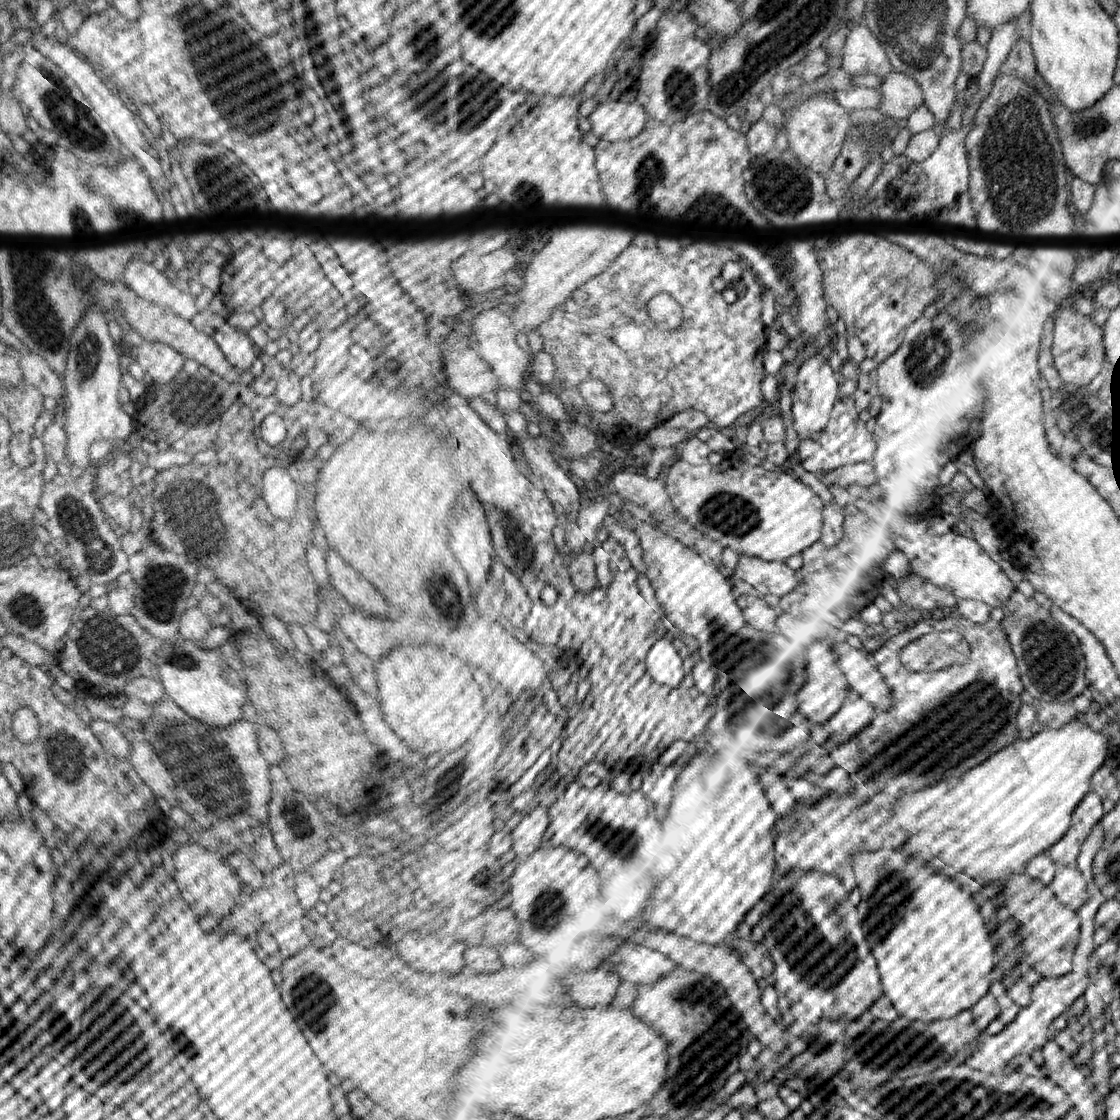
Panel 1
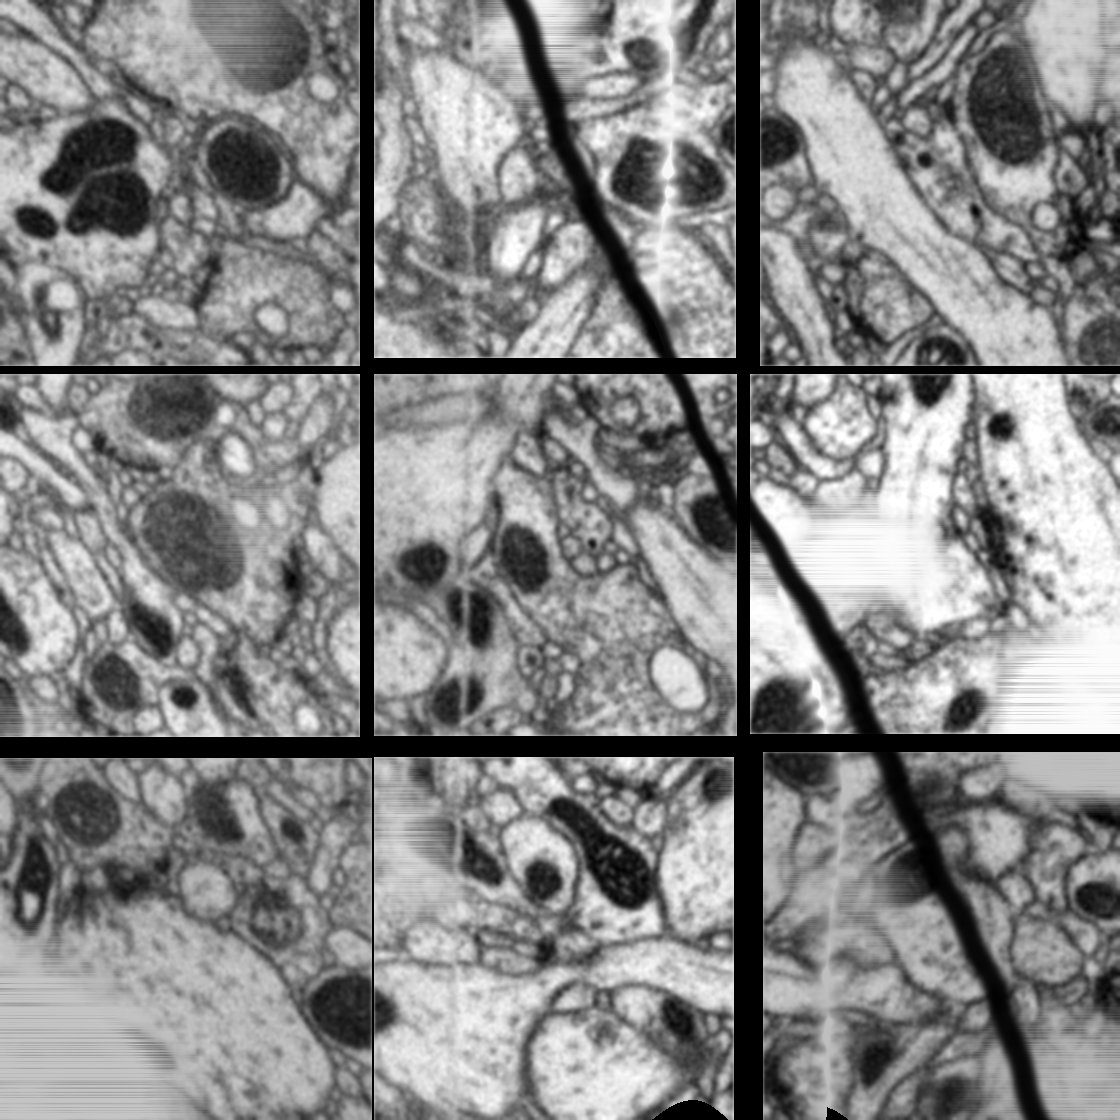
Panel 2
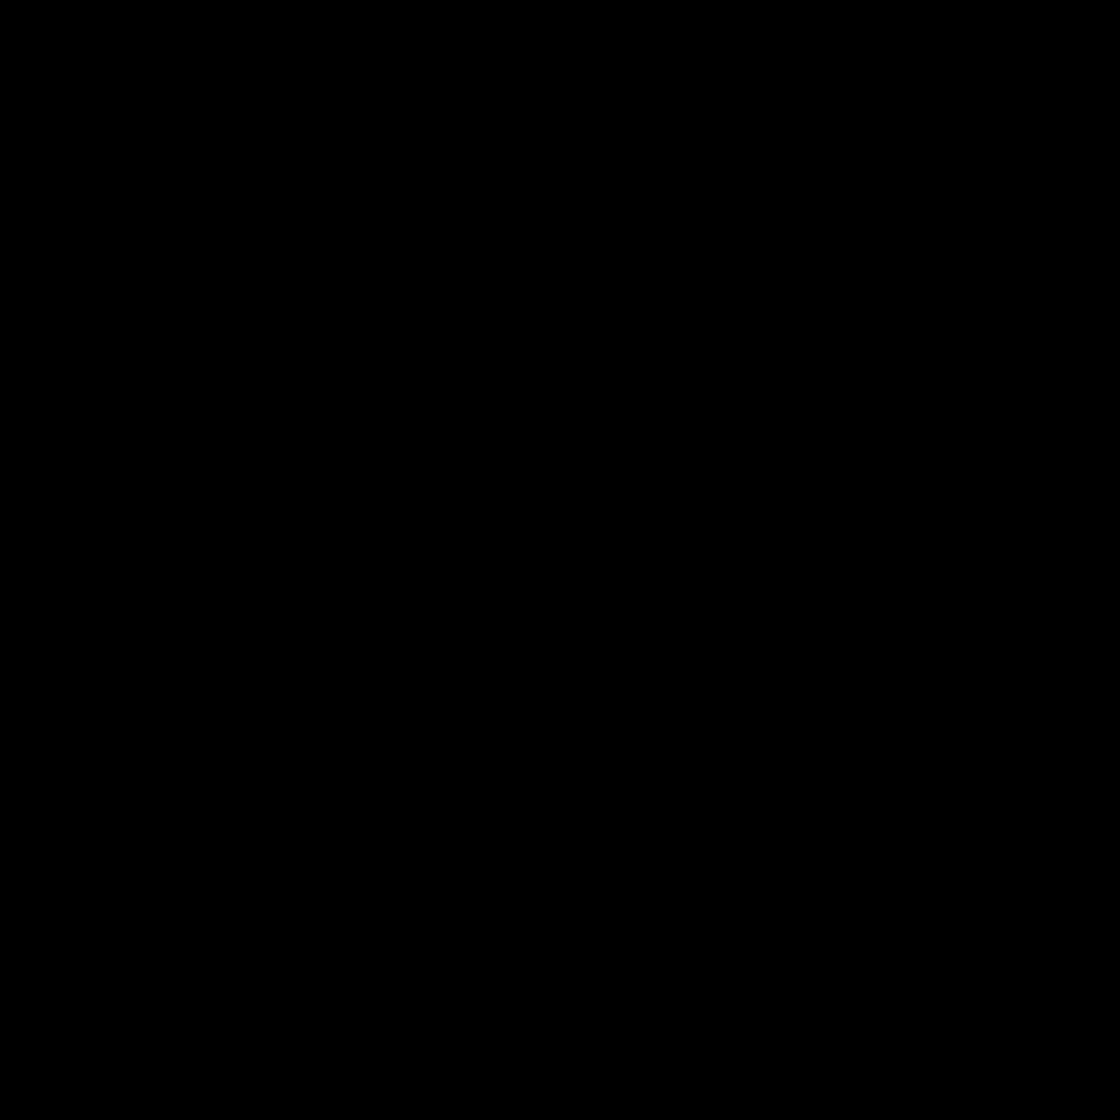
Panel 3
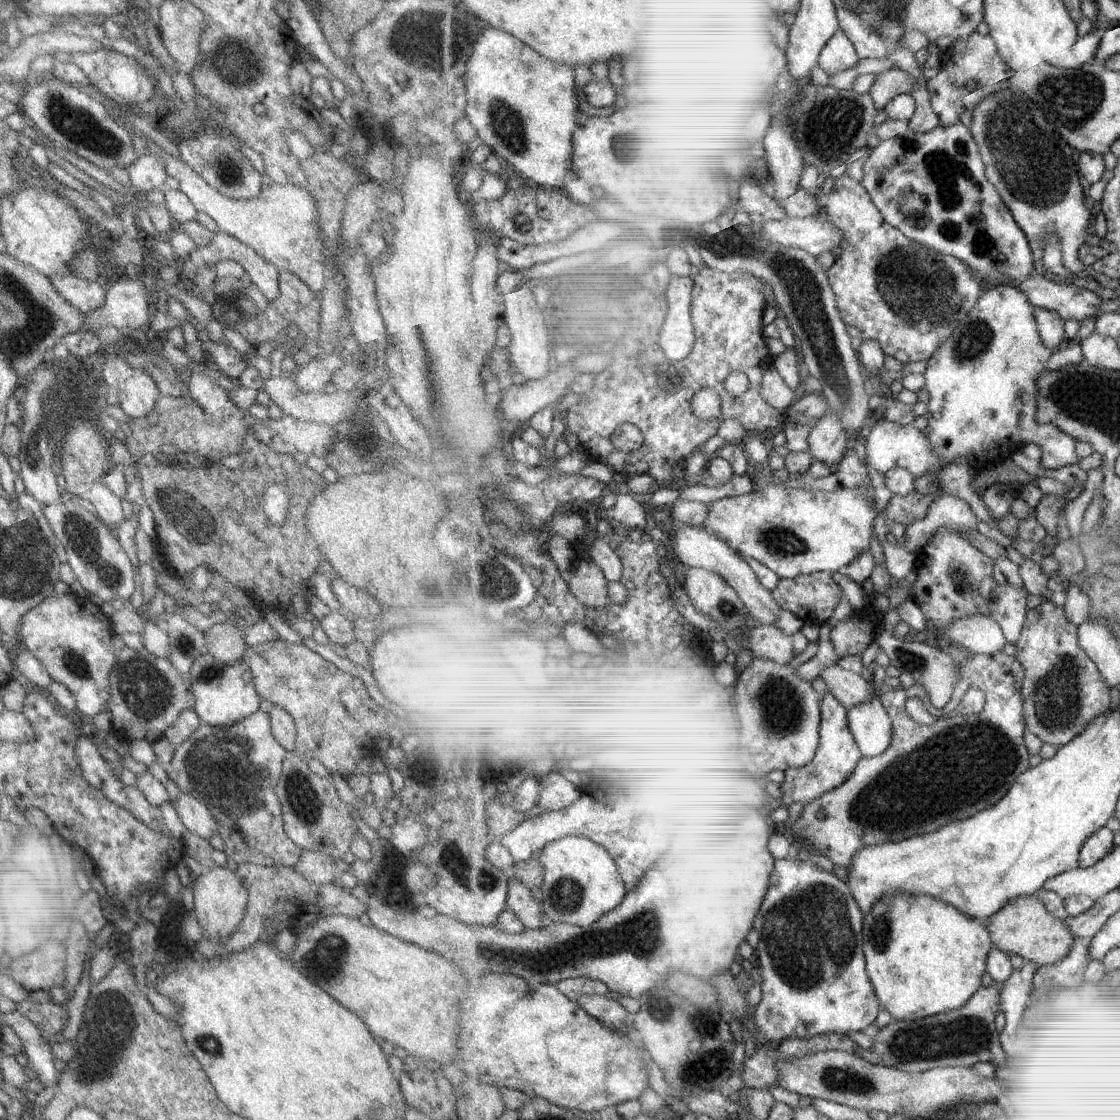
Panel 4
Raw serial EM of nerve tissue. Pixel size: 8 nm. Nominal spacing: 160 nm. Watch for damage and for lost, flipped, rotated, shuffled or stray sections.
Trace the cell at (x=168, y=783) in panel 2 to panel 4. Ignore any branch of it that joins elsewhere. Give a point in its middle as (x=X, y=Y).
(x=197, y=820)

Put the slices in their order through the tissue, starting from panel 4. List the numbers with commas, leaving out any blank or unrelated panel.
4, 1, 2

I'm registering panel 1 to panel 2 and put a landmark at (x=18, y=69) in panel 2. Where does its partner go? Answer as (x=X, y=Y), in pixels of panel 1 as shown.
(x=17, y=78)

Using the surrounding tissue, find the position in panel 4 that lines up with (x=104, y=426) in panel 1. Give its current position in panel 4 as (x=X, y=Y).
(x=66, y=444)

